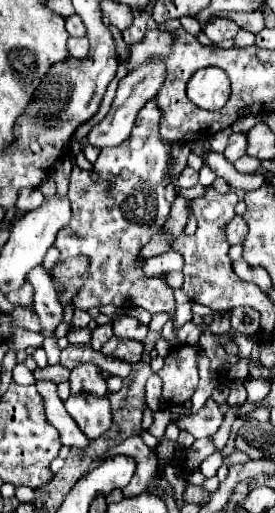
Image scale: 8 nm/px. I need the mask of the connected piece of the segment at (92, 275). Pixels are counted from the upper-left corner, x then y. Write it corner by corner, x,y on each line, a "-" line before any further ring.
148,101
142,111
138,113
136,125
132,129
132,135
120,145
120,147
106,147
100,151
98,161
92,165
90,173
84,171
72,171
72,181
70,181
70,191
68,199
72,205
72,219
70,223
58,233
56,237
56,249
60,251
60,259
72,259
72,257
86,257
90,267
88,267
88,277
84,285
78,289
74,297
74,307
76,309
92,309
92,307
102,307
102,305
114,305
118,309
124,307
142,307
150,313
174,313
174,295
172,289
166,285
162,275
158,277
146,277
142,273
142,263
138,261
138,251
150,241
154,233
158,233
170,213
170,207
176,199
176,187
170,179
168,173
168,151
170,145
160,141
158,135
158,121
160,121
160,109
156,107
154,101

